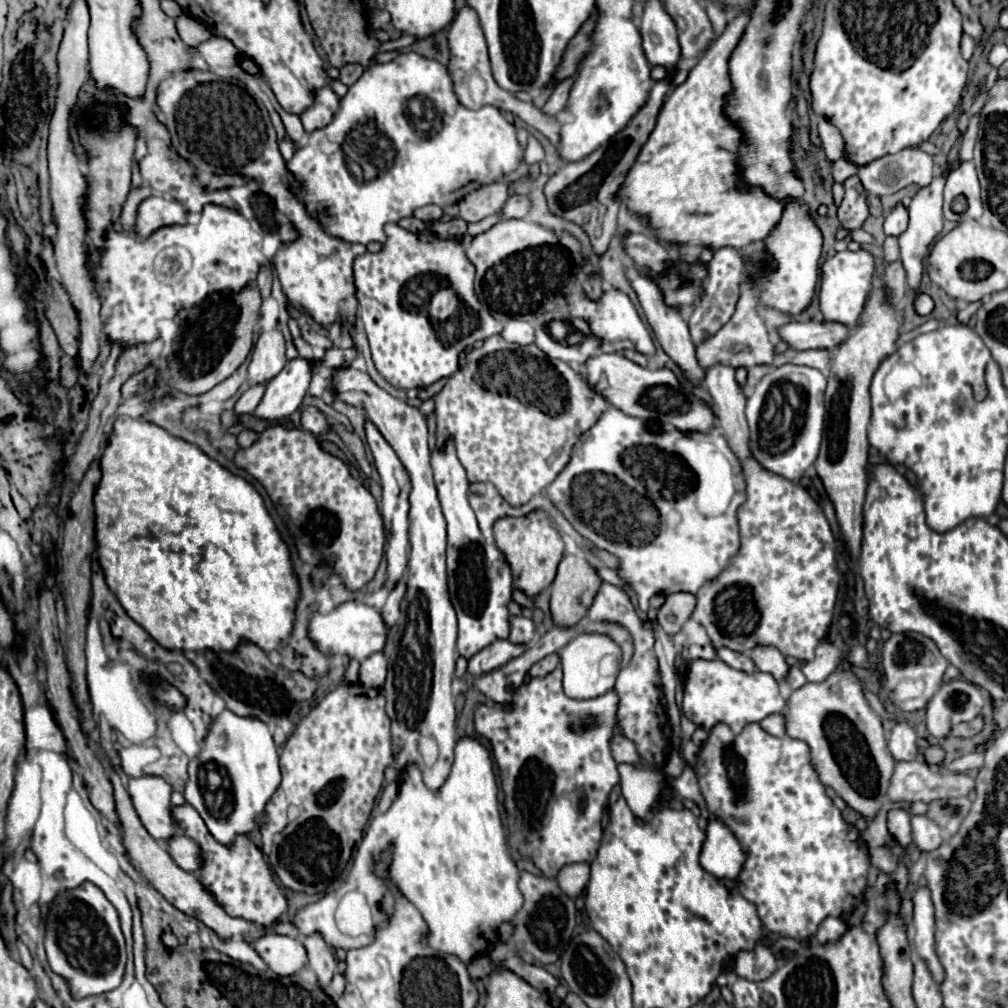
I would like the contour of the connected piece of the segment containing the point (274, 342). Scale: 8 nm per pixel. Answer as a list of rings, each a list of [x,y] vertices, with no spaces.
[[[276,328],[272,332],[262,332],[248,366],[250,384],[268,384],[286,364],[286,340]]]

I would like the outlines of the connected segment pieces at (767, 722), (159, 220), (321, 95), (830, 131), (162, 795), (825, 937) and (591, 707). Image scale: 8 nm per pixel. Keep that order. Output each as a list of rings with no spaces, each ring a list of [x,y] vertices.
[[[772,714],[772,716],[766,716],[764,720],[760,720],[762,730],[766,730],[772,736],[786,736],[784,724],[786,722],[784,722],[784,716],[782,714]]]
[[[150,196],[138,204],[136,234],[140,238],[164,224],[186,224],[186,208],[164,196]]]
[[[324,86],[324,88],[314,90],[312,106],[300,114],[300,120],[306,128],[306,132],[312,132],[312,130],[328,124],[336,112],[336,108],[338,108],[338,102],[340,102],[340,98],[332,92],[332,88]]]
[[[820,120],[818,122],[818,132],[820,132],[820,138],[822,138],[822,146],[824,146],[824,152],[828,156],[828,160],[838,160],[844,156],[844,140],[842,140],[842,134],[838,132],[836,126],[832,126],[828,120]]]
[[[128,776],[128,794],[132,798],[134,810],[142,826],[156,840],[166,840],[178,832],[176,822],[172,820],[170,784],[160,776]]]
[[[828,918],[824,920],[824,924],[820,924],[818,932],[816,932],[816,940],[818,944],[828,944],[828,942],[836,942],[842,938],[842,934],[848,930],[848,924],[842,918]]]
[[[558,666],[554,672],[550,672],[544,678],[530,678],[528,682],[524,682],[512,698],[510,706],[504,704],[478,704],[474,710],[474,728],[476,732],[486,738],[492,744],[492,754],[496,758],[498,764],[498,772],[500,772],[500,780],[502,780],[502,790],[504,790],[504,810],[506,810],[506,818],[508,818],[508,830],[510,830],[510,844],[512,848],[518,850],[520,856],[530,858],[534,862],[534,866],[538,870],[542,870],[544,876],[554,878],[562,866],[572,864],[572,862],[592,862],[596,858],[600,840],[602,840],[602,820],[604,820],[604,810],[606,810],[606,802],[608,802],[608,794],[614,788],[614,784],[620,782],[618,770],[616,770],[616,762],[612,758],[610,752],[610,738],[612,732],[616,728],[616,704],[618,704],[618,696],[610,690],[598,698],[592,700],[572,700],[564,694],[562,690],[562,668]]]

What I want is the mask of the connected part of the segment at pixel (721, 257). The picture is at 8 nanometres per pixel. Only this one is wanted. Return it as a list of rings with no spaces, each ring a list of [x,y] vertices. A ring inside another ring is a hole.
[[[720,248],[714,252],[712,262],[708,264],[708,280],[704,284],[704,296],[700,300],[700,304],[696,304],[688,326],[690,326],[690,336],[694,344],[702,344],[708,338],[712,338],[732,316],[736,302],[740,298],[740,278],[742,278],[742,270],[744,270],[744,260],[742,260],[742,252],[736,248]]]

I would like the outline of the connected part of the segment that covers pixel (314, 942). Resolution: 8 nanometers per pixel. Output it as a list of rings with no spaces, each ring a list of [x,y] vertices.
[[[312,934],[312,936],[304,938],[304,948],[306,948],[306,956],[308,956],[306,966],[316,974],[318,982],[330,984],[330,980],[336,972],[336,958],[330,952],[330,946],[324,942],[324,938],[320,934]]]

